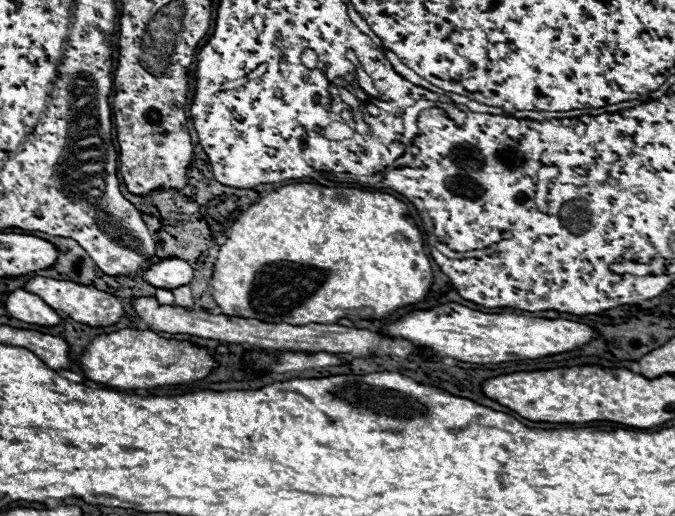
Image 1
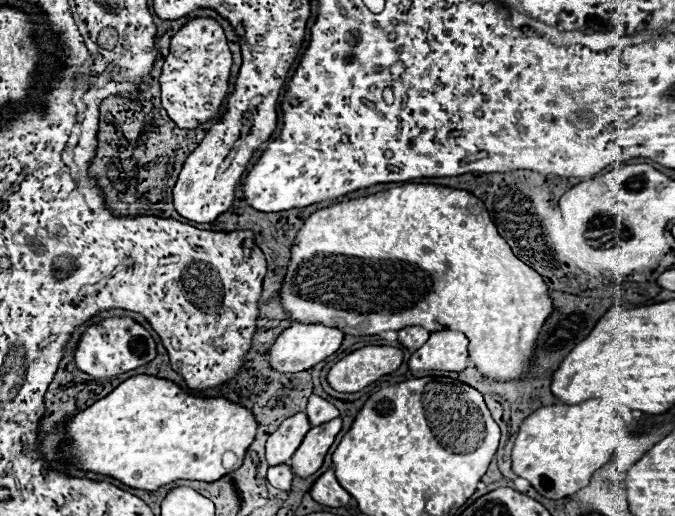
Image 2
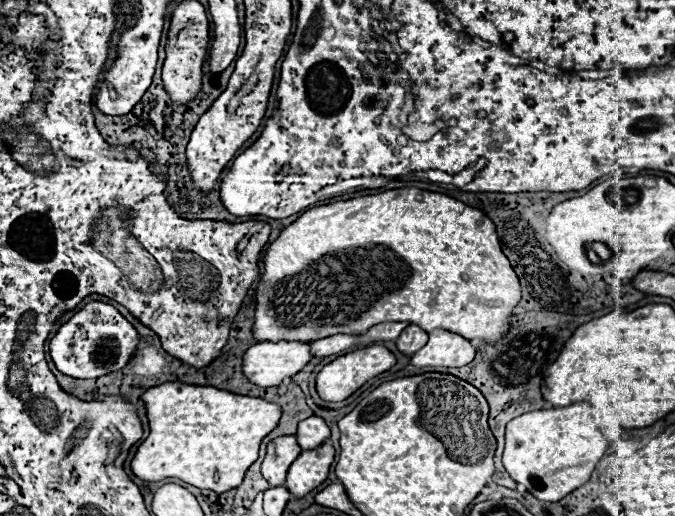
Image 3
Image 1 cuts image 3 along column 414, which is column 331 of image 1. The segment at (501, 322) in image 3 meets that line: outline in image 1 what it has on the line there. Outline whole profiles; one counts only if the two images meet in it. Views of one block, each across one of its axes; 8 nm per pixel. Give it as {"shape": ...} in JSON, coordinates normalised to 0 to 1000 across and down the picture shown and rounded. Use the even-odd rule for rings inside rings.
{"shape":[[[474,357],[418,360],[406,372],[400,372],[397,380],[385,384],[361,415],[356,415],[350,422],[350,430],[344,430],[338,465],[326,477],[323,500],[317,508],[314,543],[311,543],[314,578],[323,589],[323,601],[329,609],[356,612],[356,616],[376,616],[376,620],[390,624],[424,624],[433,632],[453,632],[462,624],[465,628],[498,628],[498,620],[504,620],[504,616],[516,616],[516,620],[533,620],[533,616],[551,620],[551,616],[557,616],[557,620],[566,620],[566,616],[578,612],[587,597],[628,581],[637,554],[640,554],[640,519],[637,519],[637,504],[634,504],[631,484],[628,484],[625,453],[622,453],[622,446],[619,446],[619,438],[616,438],[613,422],[607,419],[599,391],[593,391],[590,384],[584,384],[578,376],[560,370],[542,370],[529,364],[483,364]]]}

